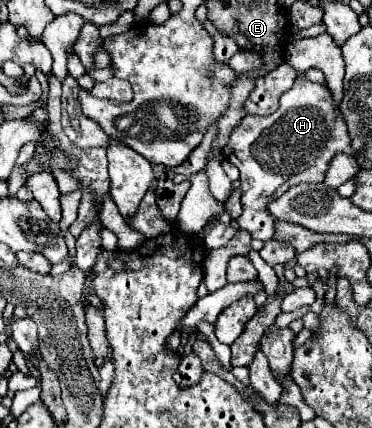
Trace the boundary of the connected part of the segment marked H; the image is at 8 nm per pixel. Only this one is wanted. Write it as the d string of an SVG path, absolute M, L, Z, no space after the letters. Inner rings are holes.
M300 74L294 86L280 96L280 108L274 114L242 118L222 150L222 156L240 170L244 212L236 220L238 228L262 242L270 240L276 232L276 218L270 214L268 204L280 198L290 186L322 182L330 160L340 152L354 156L346 124L342 122L342 114L334 110L330 90L308 82L306 76Z

